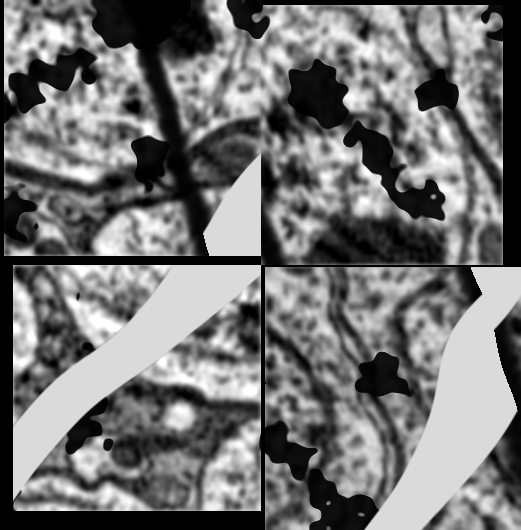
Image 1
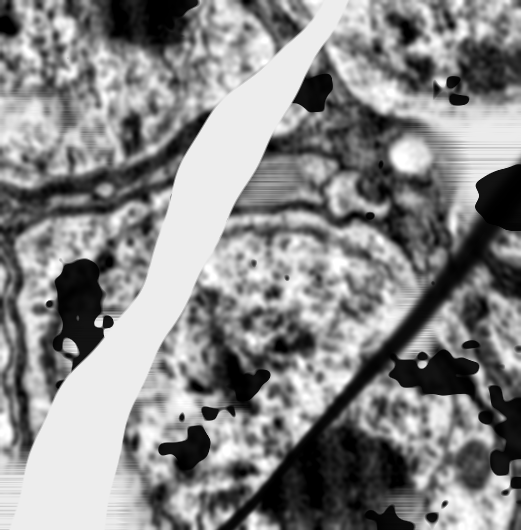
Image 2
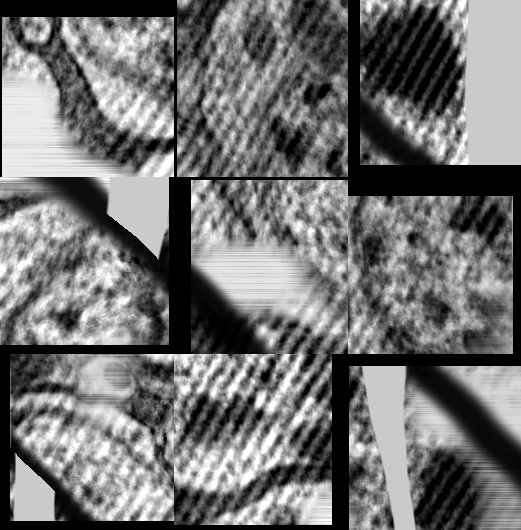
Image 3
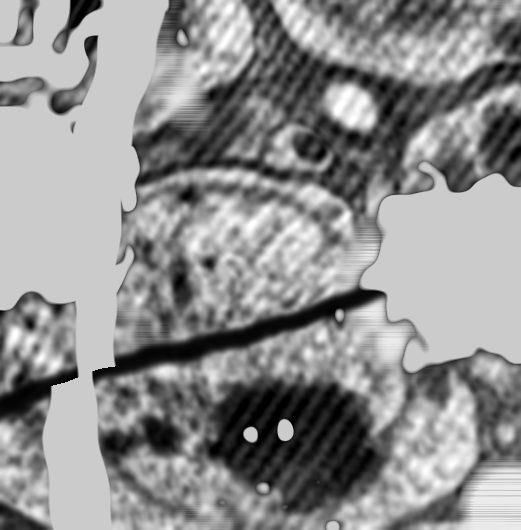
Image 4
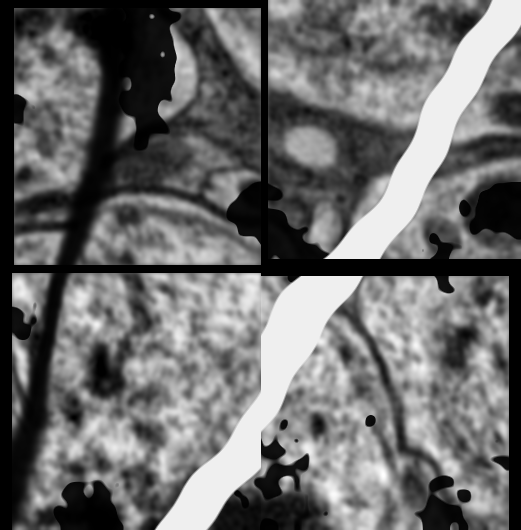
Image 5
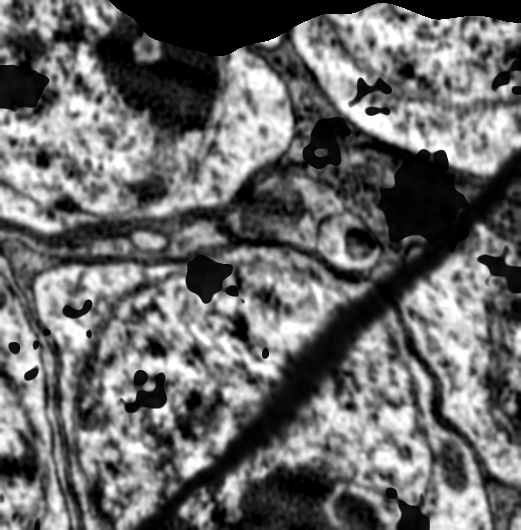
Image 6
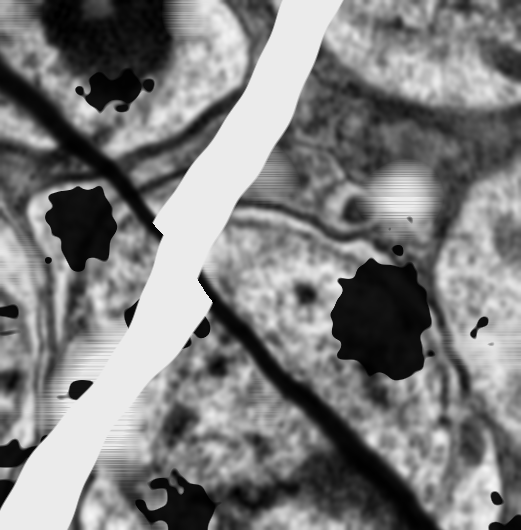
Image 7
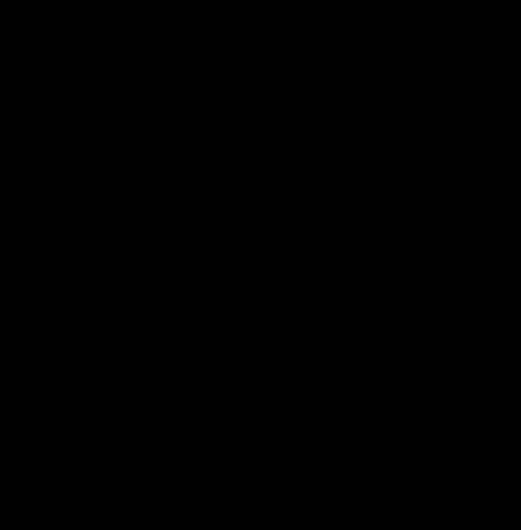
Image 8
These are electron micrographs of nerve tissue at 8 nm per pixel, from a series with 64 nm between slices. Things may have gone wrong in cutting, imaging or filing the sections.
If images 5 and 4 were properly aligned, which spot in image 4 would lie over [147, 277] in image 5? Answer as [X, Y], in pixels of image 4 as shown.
[191, 253]

